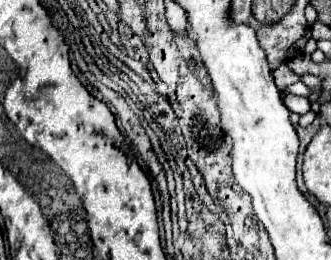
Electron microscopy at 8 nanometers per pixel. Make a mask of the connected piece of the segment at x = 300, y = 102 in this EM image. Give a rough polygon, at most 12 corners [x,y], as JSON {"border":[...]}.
{"border":[[294,94],[284,96],[284,104],[294,114],[306,114],[310,100]]}

